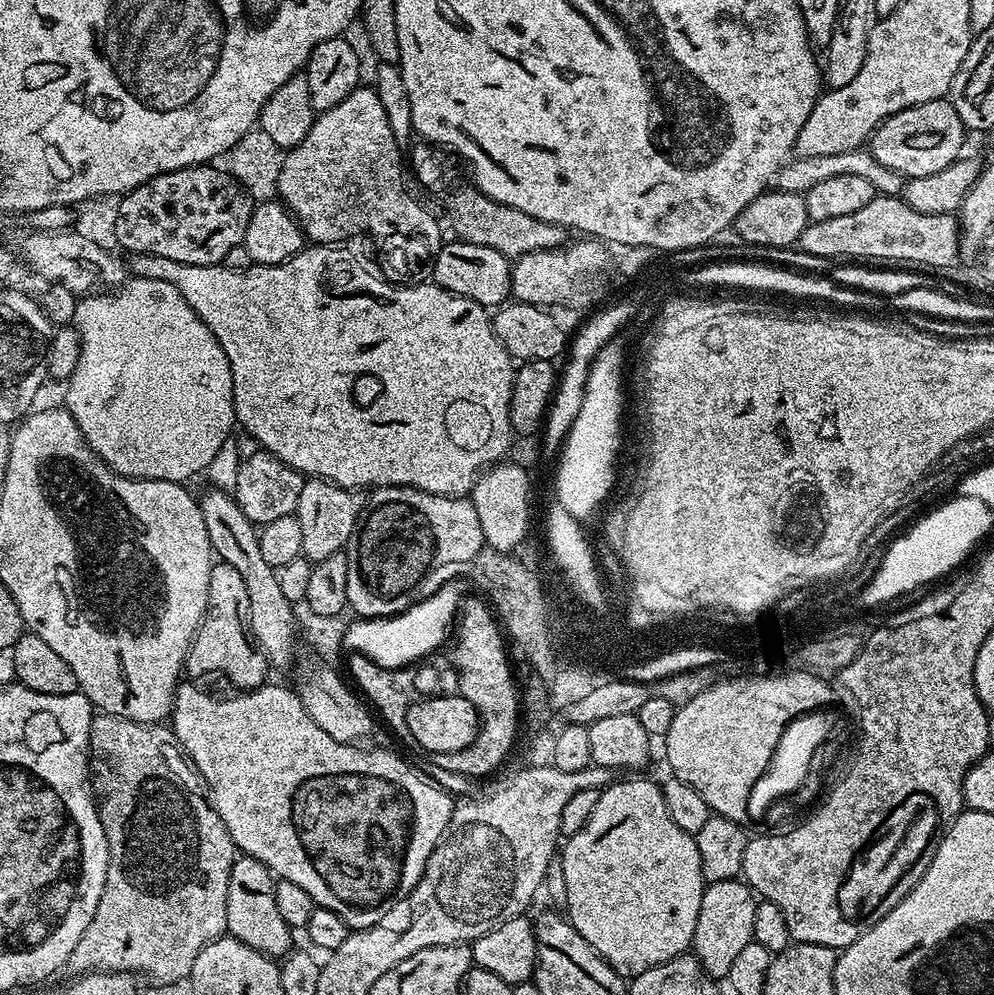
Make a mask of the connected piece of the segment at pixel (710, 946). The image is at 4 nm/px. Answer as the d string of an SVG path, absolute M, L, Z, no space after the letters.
M740 878L705 887L702 910L698 910L698 926L694 926L691 951L709 977L727 977L734 957L747 944L753 943L754 910L757 903L752 889Z

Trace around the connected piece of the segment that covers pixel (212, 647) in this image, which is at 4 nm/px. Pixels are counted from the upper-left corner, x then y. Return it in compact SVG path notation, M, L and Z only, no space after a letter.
M223 562L213 563L210 574L210 590L208 591L208 605L204 611L204 621L192 639L192 649L188 651L186 661L187 671L200 676L203 672L221 672L232 684L237 684L237 689L251 690L259 688L269 679L270 665L268 657L254 643L254 637L248 627L248 615L250 614L250 602L246 598L246 585L242 583L242 574L234 570L234 566Z

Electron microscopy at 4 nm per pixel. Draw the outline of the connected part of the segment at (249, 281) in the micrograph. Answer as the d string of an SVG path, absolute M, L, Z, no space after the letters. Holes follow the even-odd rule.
M317 244L305 247L303 252L291 256L281 264L253 264L246 270L230 270L223 263L194 266L174 262L154 254L145 256L136 254L131 257L130 268L136 276L170 282L180 291L182 298L198 314L198 318L214 334L230 362L232 381L234 382L234 410L236 424L244 427L259 447L274 454L294 470L305 477L328 480L343 488L353 490L375 490L378 488L417 488L439 496L463 496L471 493L483 469L503 461L508 447L514 441L512 423L510 422L510 398L512 397L512 377L514 361L508 351L498 342L492 329L492 316L489 309L470 298L462 298L453 292L447 292L434 282L412 284L409 288L395 288L384 280L379 280L372 272L367 272L356 261L354 253L348 246ZM359 376L377 376L380 379L381 404L368 404L359 408L352 401L352 383Z

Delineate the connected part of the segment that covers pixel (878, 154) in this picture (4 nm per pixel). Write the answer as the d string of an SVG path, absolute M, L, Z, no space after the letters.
M951 99L922 102L886 118L872 131L870 151L882 166L900 172L905 178L938 174L956 160L961 159L966 129Z

